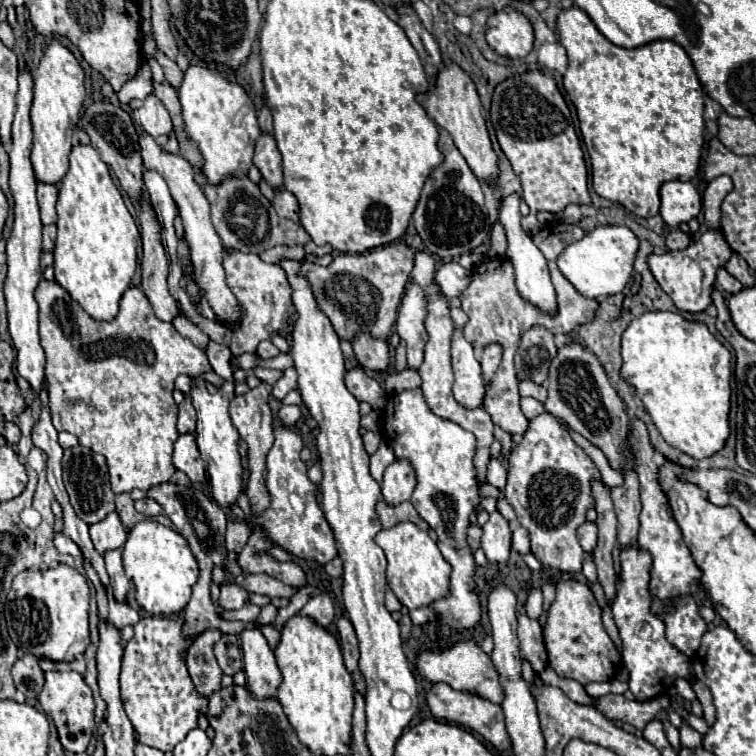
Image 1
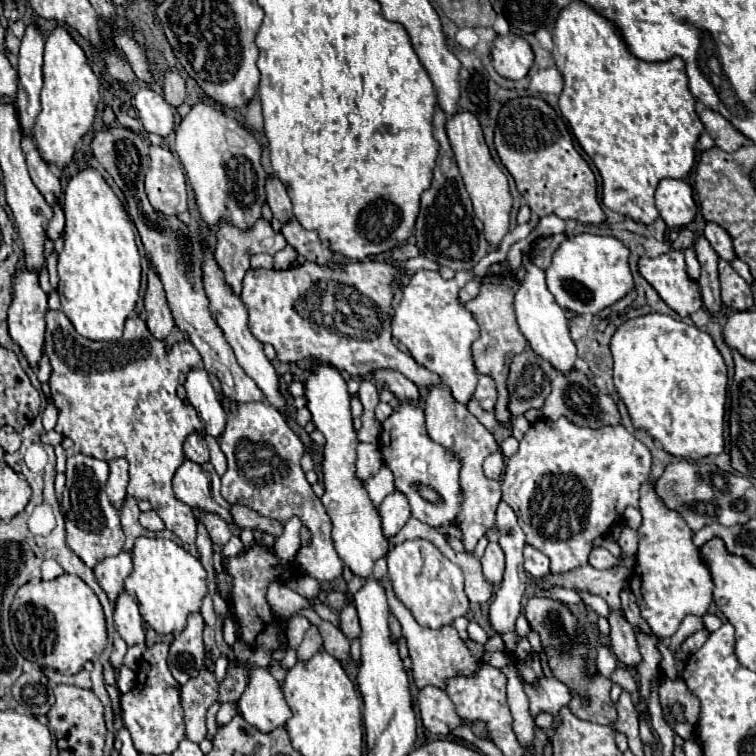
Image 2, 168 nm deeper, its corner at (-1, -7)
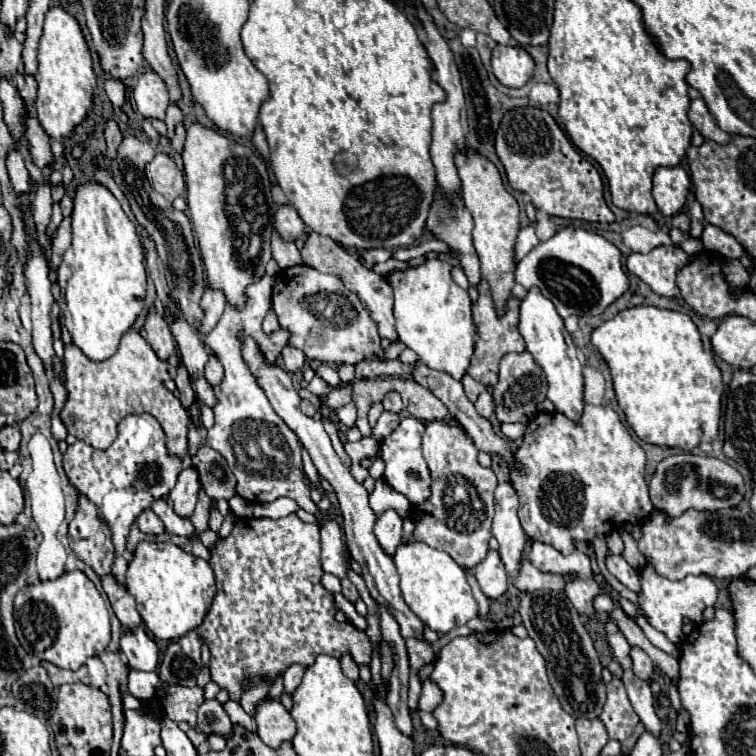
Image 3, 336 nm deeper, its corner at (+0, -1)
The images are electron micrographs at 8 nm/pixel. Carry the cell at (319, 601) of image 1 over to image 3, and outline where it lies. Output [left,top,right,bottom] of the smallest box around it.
[284,664,304,694]

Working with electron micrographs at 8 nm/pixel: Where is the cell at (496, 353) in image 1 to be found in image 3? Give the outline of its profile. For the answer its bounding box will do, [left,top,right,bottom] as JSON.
[476,390,494,418]

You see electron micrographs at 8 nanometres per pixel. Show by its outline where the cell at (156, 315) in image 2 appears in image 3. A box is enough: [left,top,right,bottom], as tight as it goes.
[144,306,174,360]

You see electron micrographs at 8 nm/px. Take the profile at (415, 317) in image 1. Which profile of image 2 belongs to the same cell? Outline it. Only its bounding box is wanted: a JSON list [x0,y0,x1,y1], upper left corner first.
[391,216,539,404]

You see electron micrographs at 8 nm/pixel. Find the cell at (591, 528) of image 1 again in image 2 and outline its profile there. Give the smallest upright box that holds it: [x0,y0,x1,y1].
[589,548,619,570]

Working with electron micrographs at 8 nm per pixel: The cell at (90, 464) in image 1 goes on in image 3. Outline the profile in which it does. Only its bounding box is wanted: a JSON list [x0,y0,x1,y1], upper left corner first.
[68,494,116,576]

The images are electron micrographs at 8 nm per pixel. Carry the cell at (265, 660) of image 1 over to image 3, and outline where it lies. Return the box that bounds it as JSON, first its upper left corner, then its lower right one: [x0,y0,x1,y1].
[254,698,296,748]

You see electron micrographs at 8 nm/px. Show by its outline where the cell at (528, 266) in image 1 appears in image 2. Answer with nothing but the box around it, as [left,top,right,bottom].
[515,258,577,376]

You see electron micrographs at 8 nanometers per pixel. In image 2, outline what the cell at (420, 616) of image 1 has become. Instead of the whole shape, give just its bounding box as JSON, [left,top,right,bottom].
[467,621,489,645]

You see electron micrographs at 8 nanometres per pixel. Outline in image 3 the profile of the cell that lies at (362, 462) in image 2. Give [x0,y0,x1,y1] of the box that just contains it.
[368,454,384,480]

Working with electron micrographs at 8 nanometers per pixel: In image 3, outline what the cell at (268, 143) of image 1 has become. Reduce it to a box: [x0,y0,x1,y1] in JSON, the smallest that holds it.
[274,204,306,242]

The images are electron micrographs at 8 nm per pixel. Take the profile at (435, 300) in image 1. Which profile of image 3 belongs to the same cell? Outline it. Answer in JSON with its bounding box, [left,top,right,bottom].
[410,420,496,568]

